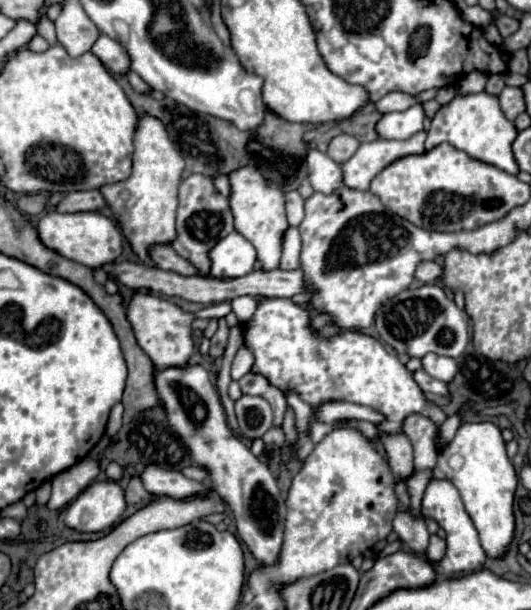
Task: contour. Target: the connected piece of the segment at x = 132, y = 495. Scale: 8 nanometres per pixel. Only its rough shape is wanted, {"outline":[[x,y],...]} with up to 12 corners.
{"outline":[[133,476],[125,490],[127,504],[155,500],[145,492],[139,476]]}

